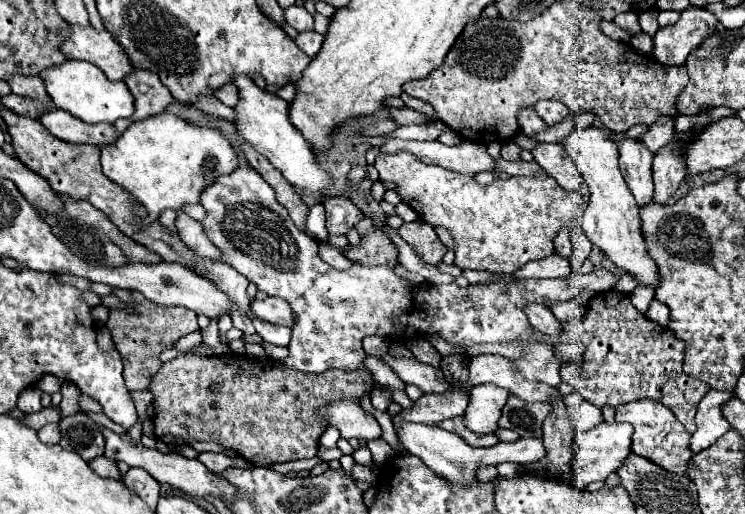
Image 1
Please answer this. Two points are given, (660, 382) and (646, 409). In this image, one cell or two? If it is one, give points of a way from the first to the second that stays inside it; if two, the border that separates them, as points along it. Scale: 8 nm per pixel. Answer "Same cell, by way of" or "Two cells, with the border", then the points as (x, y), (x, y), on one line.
Two cells, with the border (616, 407), (645, 398), (657, 400), (657, 402), (664, 404), (673, 412), (677, 420), (692, 433)

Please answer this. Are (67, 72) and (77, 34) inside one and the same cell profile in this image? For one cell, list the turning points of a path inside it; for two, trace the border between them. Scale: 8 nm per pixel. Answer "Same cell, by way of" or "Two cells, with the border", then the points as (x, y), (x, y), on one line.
Two cells, with the border (68, 59), (82, 60), (94, 64), (113, 82), (125, 81)

